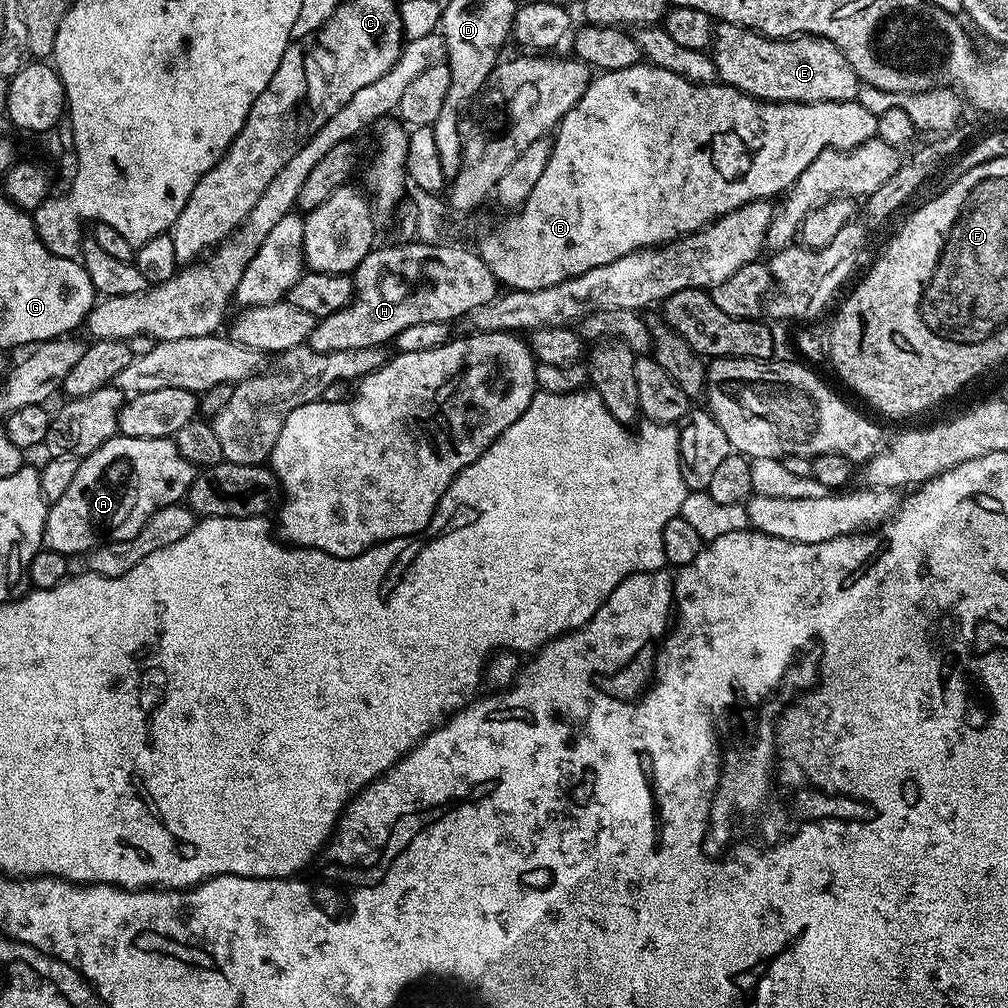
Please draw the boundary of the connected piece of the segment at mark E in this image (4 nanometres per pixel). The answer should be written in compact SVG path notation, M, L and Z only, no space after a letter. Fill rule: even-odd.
M717 23L710 45L712 61L716 63L716 75L719 83L728 84L759 100L772 100L776 104L813 104L814 102L846 102L857 99L862 82L856 71L846 62L843 52L834 46L834 42L822 40L818 36L797 36L790 40L770 40L743 28L737 24Z

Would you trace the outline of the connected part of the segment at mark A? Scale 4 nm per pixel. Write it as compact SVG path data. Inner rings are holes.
M119 434L112 436L98 450L80 460L80 469L70 484L70 490L66 490L64 497L49 507L44 544L50 550L75 558L79 552L87 554L102 544L109 544L111 540L134 538L159 508L179 504L187 497L188 488L196 474L197 469L180 453L175 439L126 438Z

